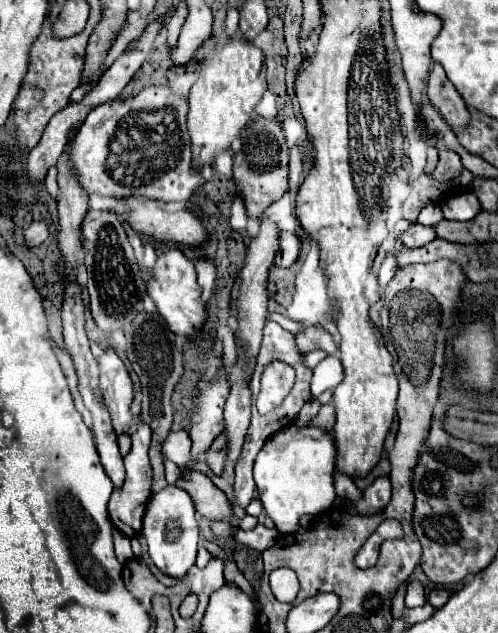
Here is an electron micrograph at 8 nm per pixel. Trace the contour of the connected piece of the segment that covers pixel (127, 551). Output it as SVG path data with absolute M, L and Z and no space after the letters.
M119 530L113 532L113 540L115 540L115 554L117 554L117 560L121 564L125 564L127 560L133 558L133 552L131 552L131 544L129 544L129 538L125 534L121 534Z

